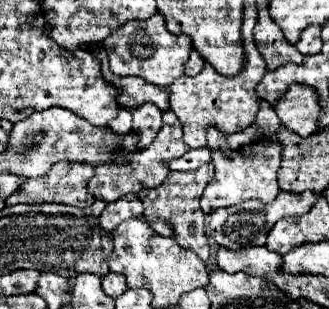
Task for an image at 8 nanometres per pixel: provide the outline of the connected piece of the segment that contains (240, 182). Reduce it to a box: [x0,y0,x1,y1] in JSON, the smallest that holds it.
[200,141,282,213]

